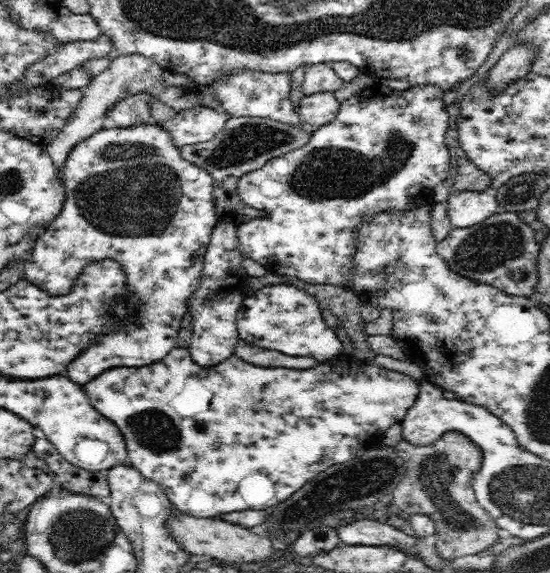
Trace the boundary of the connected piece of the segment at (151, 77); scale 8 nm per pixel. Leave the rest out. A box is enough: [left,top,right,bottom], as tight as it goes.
[44,53,166,176]

